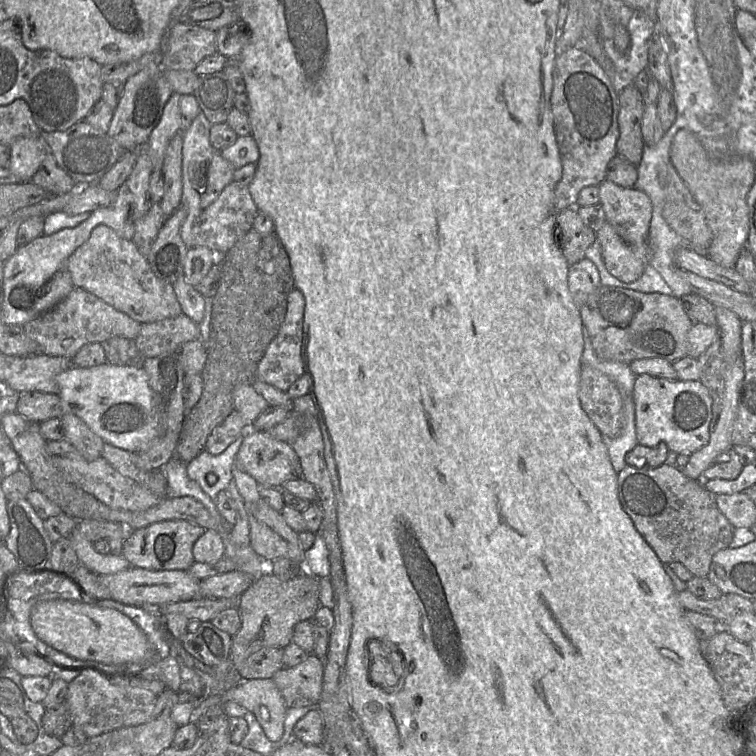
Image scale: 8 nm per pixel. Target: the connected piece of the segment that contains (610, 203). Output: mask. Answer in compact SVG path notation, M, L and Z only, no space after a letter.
M605 179L599 188L599 204L607 221L631 245L647 243L652 219L652 203L641 190L624 188Z

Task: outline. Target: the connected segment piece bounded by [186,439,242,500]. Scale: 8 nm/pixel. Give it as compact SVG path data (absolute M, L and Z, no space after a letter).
M242 439L231 443L221 454L212 455L202 451L187 463L188 477L197 482L201 489L215 500L218 493L226 491L232 482L232 469Z

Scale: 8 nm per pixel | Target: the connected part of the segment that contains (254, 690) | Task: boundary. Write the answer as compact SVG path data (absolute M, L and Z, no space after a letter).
M272 678L242 679L226 691L223 700L237 702L252 712L271 741L282 737L287 707Z

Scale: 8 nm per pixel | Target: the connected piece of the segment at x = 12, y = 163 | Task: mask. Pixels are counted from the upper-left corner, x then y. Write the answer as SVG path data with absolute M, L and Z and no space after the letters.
M42 137L18 138L10 145L8 169L20 182L30 181L49 153Z

